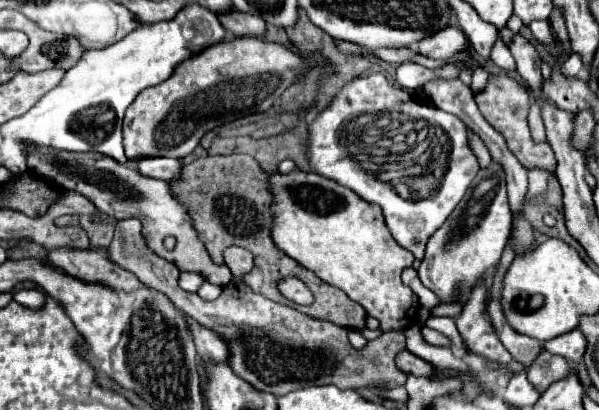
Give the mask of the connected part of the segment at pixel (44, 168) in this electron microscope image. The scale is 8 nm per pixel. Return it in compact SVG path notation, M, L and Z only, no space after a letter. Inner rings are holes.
M54 148L30 150L28 170L50 180L52 184L56 184L60 188L74 190L74 192L88 196L96 204L96 208L100 208L102 212L106 212L118 220L138 218L144 226L144 236L148 240L148 246L158 256L174 262L180 270L198 272L208 282L218 284L218 286L226 286L230 282L230 278L232 278L230 268L226 264L222 264L222 266L214 264L214 260L208 256L208 252L204 256L204 246L198 238L198 232L192 226L192 218L190 218L186 206L180 204L172 196L170 182L142 176L138 170L134 170L130 166L122 166L122 164L114 162L112 158L106 158L102 154L92 154L92 152L78 154L78 152L62 152L62 150L54 150ZM166 236L176 238L174 250L164 248L162 242Z

